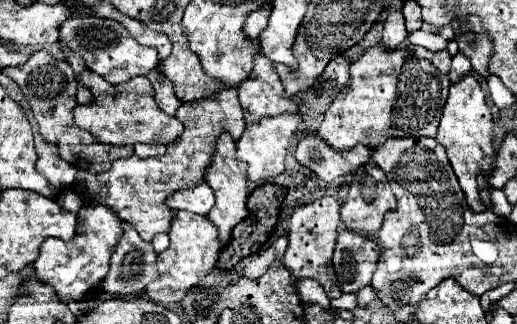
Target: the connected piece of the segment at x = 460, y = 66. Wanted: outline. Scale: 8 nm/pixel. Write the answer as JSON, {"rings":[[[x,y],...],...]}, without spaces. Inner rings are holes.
{"rings":[[[458,52],[454,58],[452,58],[452,68],[450,68],[450,80],[452,82],[456,82],[460,76],[464,76],[464,74],[468,74],[472,70],[472,64],[470,64],[470,60],[462,54],[462,52]]]}

